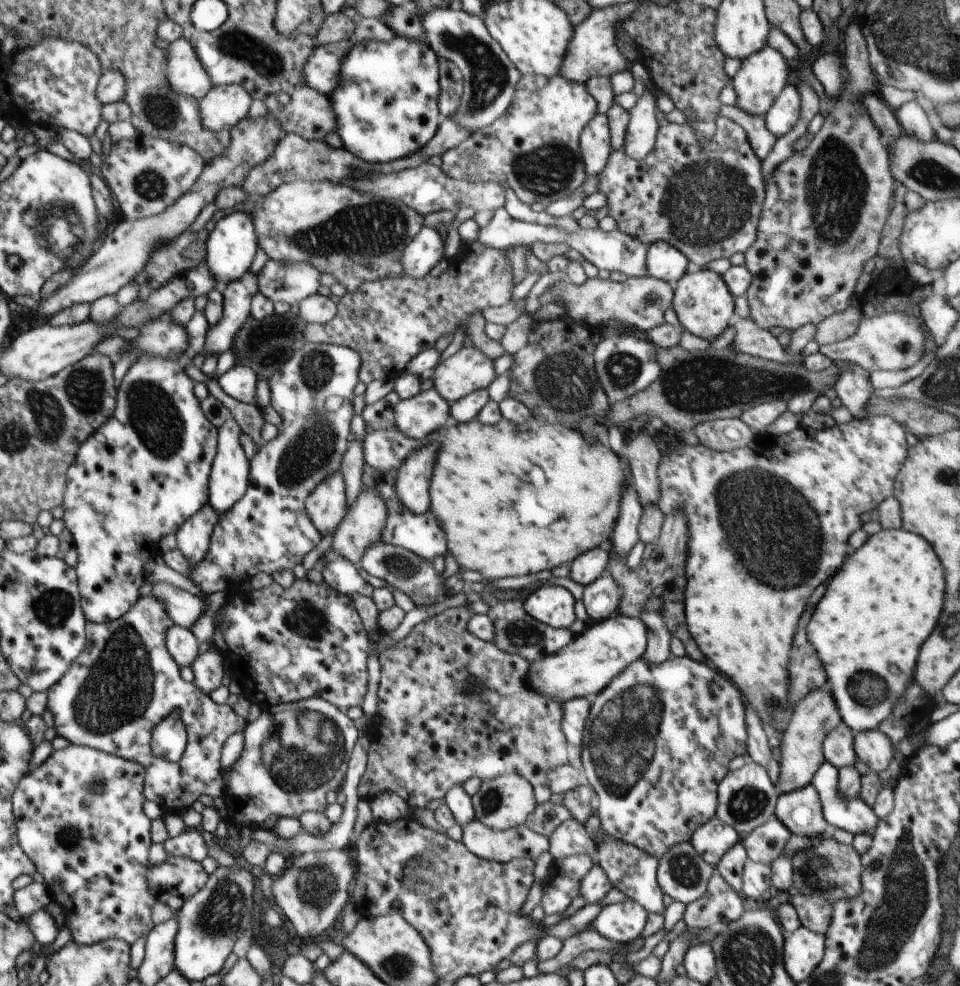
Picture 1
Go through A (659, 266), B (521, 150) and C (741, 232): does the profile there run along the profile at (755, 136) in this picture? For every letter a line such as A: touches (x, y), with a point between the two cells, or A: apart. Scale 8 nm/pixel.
A: apart
B: apart
C: touches (745, 133)

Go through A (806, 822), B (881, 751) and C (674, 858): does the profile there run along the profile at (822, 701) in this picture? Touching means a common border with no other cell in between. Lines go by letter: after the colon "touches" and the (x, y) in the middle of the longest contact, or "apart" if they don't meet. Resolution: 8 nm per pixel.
A: touches (797, 788)
B: apart
C: apart

